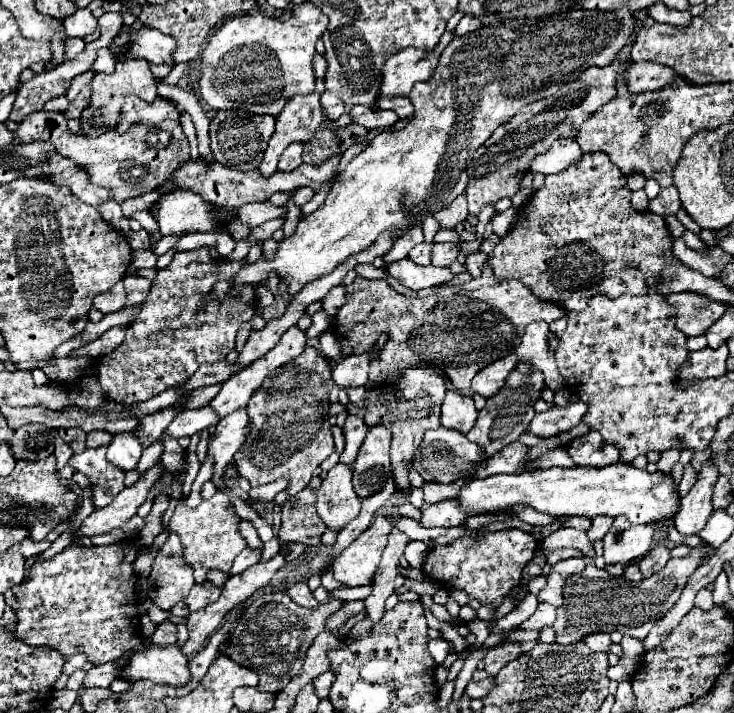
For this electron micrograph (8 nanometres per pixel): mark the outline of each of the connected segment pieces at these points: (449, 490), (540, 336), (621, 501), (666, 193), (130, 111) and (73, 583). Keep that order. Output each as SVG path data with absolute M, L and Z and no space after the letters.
M456 481L454 485L440 485L440 483L424 483L424 501L426 503L438 503L444 499L454 499L458 495L458 489L464 485L464 481Z
M534 321L526 327L522 335L522 343L516 349L518 361L534 361L536 369L542 369L546 385L550 389L560 389L562 377L558 377L558 367L554 361L554 351L546 349L546 337L548 337L548 323L546 321Z
M614 463L606 467L572 467L572 469L552 467L552 469L526 471L520 475L490 475L484 479L470 479L466 481L466 485L462 487L458 495L458 505L468 515L492 513L492 511L506 509L512 505L526 505L548 515L576 515L576 517L588 517L588 519L594 519L598 515L610 515L610 517L624 515L630 523L650 523L650 521L662 521L662 519L674 517L680 505L680 497L670 475L648 473L626 463Z
M674 185L660 189L658 197L650 199L650 205L648 205L648 211L658 215L674 215L678 209L680 209L680 197Z
M128 97L124 107L122 107L122 117L120 117L120 123L116 125L116 131L124 133L134 123L158 125L158 123L162 123L166 119L180 121L180 117L182 117L182 111L170 99L158 97L156 101L146 103L142 99L138 99L138 97Z
M158 493L150 515L144 519L146 527L136 535L136 543L124 541L106 547L70 545L56 557L32 565L24 587L14 587L18 603L14 605L18 625L16 633L30 645L50 645L58 649L64 659L76 653L86 653L88 661L102 665L132 651L130 665L120 673L124 679L148 679L172 687L186 687L190 683L188 659L174 645L144 647L139 631L138 595L134 561L144 547L150 547L154 537L162 533L160 515L168 507L168 495Z

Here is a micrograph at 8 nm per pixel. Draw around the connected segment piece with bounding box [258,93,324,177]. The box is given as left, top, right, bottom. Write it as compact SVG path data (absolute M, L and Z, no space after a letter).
M312 93L310 97L290 99L290 103L286 103L286 109L282 109L282 113L276 117L276 131L258 167L262 177L270 177L276 171L282 151L290 143L310 141L310 137L320 129L322 119L324 115L322 115L318 93Z

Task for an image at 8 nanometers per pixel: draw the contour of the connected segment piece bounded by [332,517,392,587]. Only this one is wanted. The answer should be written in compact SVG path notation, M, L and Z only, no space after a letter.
M376 517L374 523L332 563L334 579L348 587L368 585L380 565L392 523L388 517Z

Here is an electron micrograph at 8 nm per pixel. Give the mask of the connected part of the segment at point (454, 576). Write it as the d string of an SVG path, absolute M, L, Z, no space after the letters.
M522 529L484 531L478 533L476 537L460 537L448 545L432 547L426 555L424 571L430 579L440 581L440 585L444 587L462 589L470 597L498 607L504 595L512 587L520 585L522 569L536 555L536 551L538 551L536 537Z

